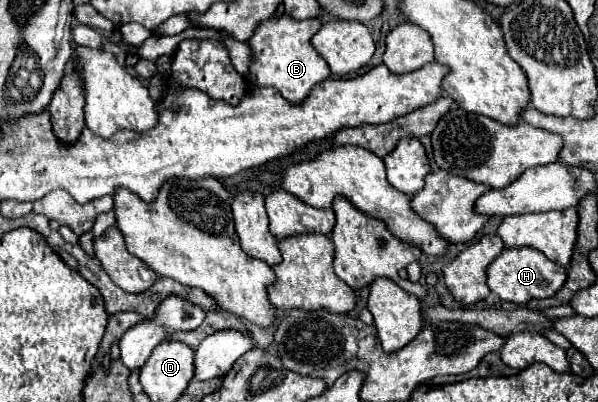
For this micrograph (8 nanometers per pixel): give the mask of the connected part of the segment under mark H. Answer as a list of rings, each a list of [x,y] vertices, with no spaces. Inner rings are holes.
[[[522,246],[520,250],[508,250],[504,248],[502,254],[488,266],[488,286],[494,294],[500,296],[500,300],[514,302],[514,304],[526,304],[532,298],[550,298],[554,296],[566,282],[566,268],[544,258],[538,250],[530,250],[528,246]]]

